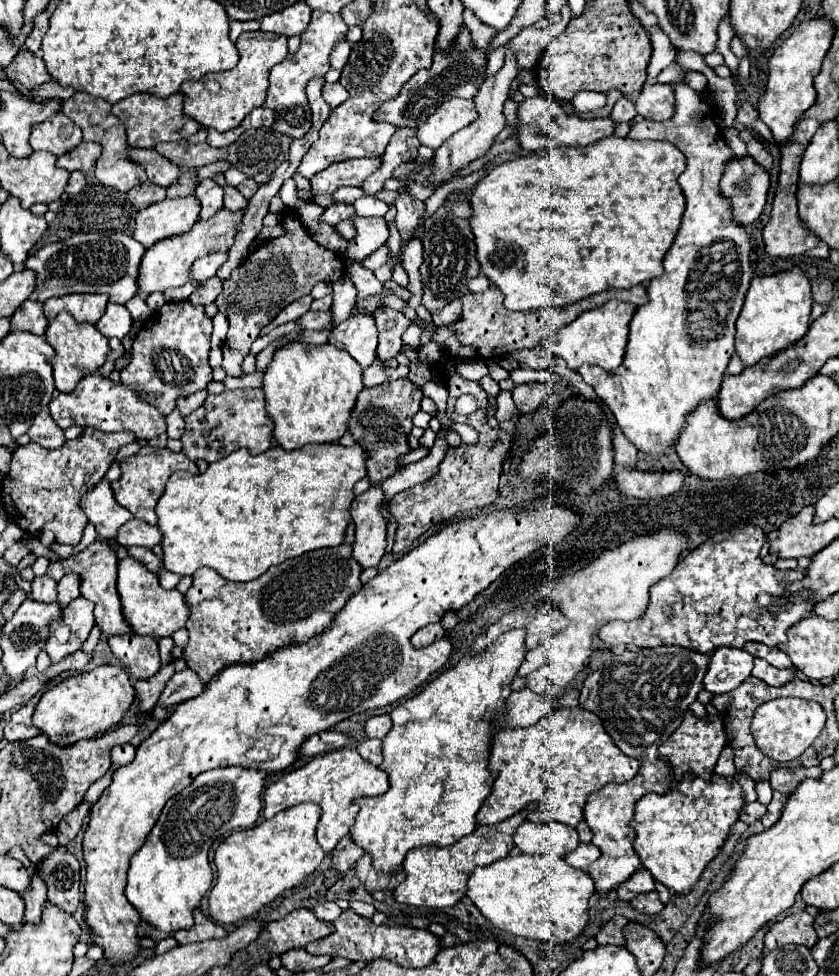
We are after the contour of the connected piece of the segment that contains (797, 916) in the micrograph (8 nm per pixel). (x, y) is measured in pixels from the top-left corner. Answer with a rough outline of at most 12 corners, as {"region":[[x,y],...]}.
{"region":[[798,911],[776,921],[764,937],[768,951],[780,945],[812,949],[814,917]]}

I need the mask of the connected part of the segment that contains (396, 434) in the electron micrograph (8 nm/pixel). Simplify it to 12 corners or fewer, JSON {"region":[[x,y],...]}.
{"region":[[408,379],[360,391],[350,433],[372,483],[400,469],[422,391]]}

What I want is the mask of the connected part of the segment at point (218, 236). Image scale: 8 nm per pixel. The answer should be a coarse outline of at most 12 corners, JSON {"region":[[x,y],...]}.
{"region":[[218,211],[146,249],[138,295],[182,287],[192,263],[228,251],[244,211]]}

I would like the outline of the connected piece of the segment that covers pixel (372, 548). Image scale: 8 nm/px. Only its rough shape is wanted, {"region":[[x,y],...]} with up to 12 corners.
{"region":[[372,485],[350,505],[352,555],[364,569],[386,553],[382,489]]}

